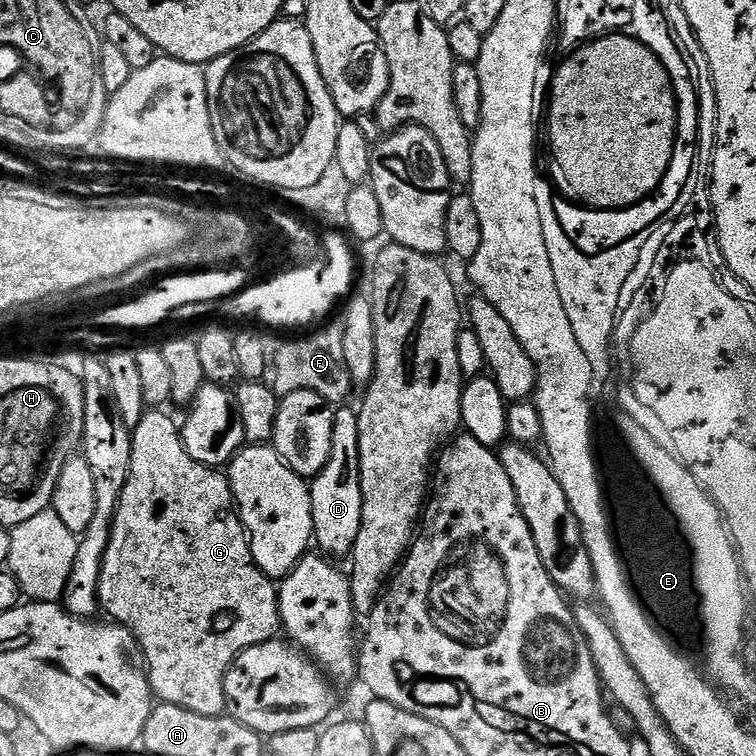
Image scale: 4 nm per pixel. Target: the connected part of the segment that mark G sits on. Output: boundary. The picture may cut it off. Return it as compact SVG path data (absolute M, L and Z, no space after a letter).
M148 410L145 411L144 416L138 422L138 426L132 429L132 457L130 458L130 478L126 482L126 486L122 490L120 495L120 501L118 502L118 510L116 511L116 517L114 518L114 526L112 527L112 537L108 543L108 549L104 555L104 565L102 566L102 574L100 575L100 606L106 613L109 612L111 619L115 623L128 629L129 633L140 643L140 648L144 651L144 660L148 663L146 667L146 675L148 677L148 683L152 686L155 699L157 701L173 704L174 706L182 706L186 710L190 710L194 714L206 714L207 716L223 716L226 712L226 705L224 702L224 679L226 674L230 670L230 666L238 658L238 654L242 654L250 646L255 644L261 644L267 640L273 639L281 631L282 625L280 623L280 598L278 595L277 585L270 579L270 577L260 569L252 561L252 545L250 543L250 537L245 529L243 520L240 519L239 511L234 507L234 501L232 498L232 486L228 482L227 475L223 471L215 468L207 468L202 466L202 462L194 462L194 458L190 458L190 454L186 454L186 446L184 445L184 439L180 436L181 425L176 424L170 417L164 413L164 410Z

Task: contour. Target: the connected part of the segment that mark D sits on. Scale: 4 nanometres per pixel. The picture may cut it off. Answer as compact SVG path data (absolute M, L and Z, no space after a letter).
M340 406L335 409L330 462L326 462L326 466L310 484L314 540L317 545L320 543L322 548L320 550L332 558L337 558L336 556L347 557L351 553L362 526L362 478L360 477L360 451L358 450L358 412L355 407L348 407Z

